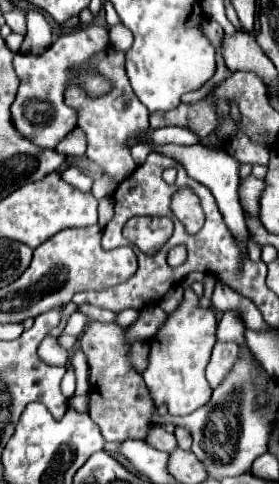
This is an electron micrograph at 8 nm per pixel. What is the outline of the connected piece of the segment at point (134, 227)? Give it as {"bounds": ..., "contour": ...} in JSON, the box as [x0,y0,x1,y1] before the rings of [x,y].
{"bounds":[122,217,174,253],"contour":[[[134,217],[124,225],[122,235],[130,245],[136,245],[142,253],[156,253],[172,235],[174,225],[166,217]]]}

